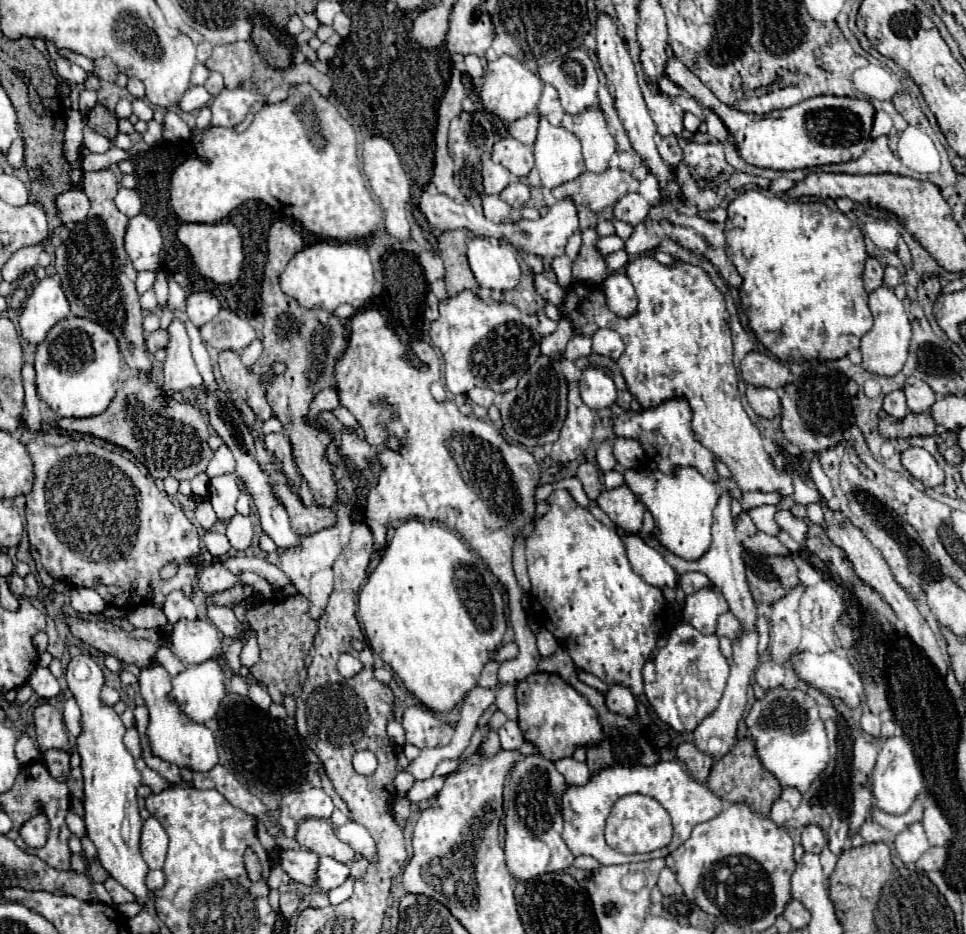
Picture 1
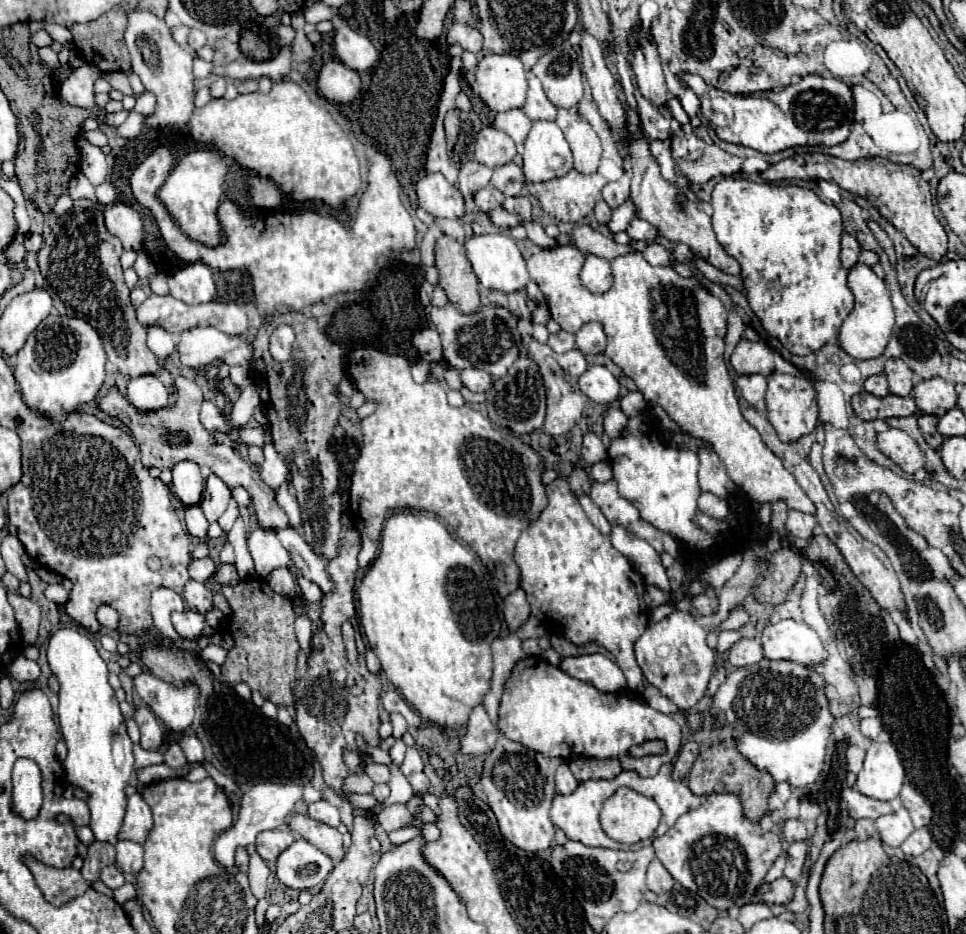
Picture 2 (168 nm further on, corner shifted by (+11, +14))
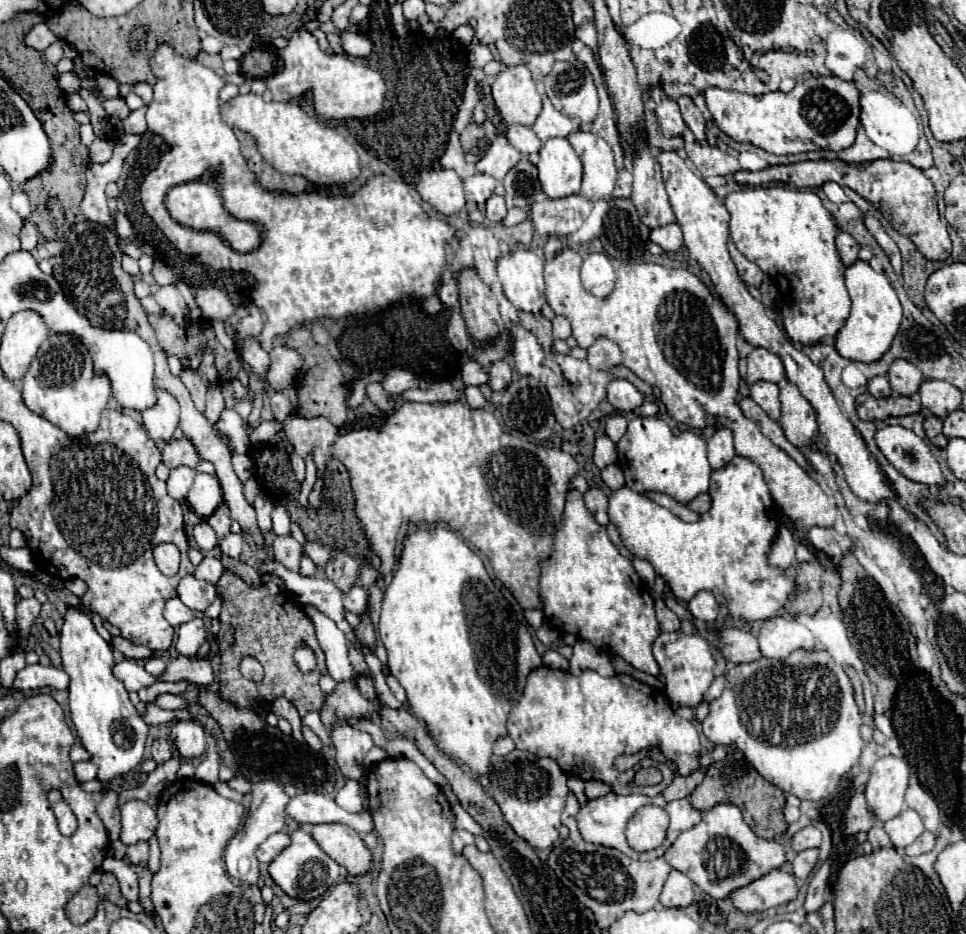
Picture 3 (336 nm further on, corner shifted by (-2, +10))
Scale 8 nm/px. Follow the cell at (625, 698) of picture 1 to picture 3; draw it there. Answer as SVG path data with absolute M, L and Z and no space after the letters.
M578 640L574 644L574 654L570 658L570 672L572 674L582 674L584 670L594 670L602 676L614 676L614 666L602 650L594 648L590 642Z

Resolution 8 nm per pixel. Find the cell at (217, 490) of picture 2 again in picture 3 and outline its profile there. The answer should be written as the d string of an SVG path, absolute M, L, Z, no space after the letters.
M222 504L210 518L208 518L208 524L216 530L218 534L218 540L222 540L226 534L230 534L230 510L226 510L226 504Z

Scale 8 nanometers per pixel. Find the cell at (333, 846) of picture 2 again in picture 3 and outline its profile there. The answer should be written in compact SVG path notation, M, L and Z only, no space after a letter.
M314 824L312 838L332 860L344 866L350 876L366 872L372 864L372 854L358 832L344 824Z

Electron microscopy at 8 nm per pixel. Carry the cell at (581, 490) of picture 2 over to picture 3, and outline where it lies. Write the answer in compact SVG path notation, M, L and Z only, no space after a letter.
M588 488L588 492L584 494L584 500L586 500L588 510L594 514L594 518L596 518L602 526L606 526L606 524L608 524L608 514L606 514L608 498L606 498L606 494L604 494L600 488Z

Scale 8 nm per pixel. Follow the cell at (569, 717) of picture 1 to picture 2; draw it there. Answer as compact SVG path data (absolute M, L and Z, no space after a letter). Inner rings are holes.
M527 656L519 660L511 672L511 676L505 682L501 706L499 706L499 718L497 718L497 730L505 738L513 742L521 742L529 750L541 752L549 758L617 758L623 766L623 770L633 770L639 776L653 776L659 772L663 764L671 764L675 754L681 748L681 726L667 714L653 710L637 692L631 692L629 688L617 690L617 692L599 692L593 684L577 680L569 674L565 674L561 668L551 666L541 656ZM647 740L665 740L667 752L661 756L645 756L645 758L631 758L627 750L635 744L643 744Z

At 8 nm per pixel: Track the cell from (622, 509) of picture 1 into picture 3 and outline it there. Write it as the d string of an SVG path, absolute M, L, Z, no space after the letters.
M736 456L726 468L712 472L708 493L712 496L712 508L702 514L698 522L692 524L682 522L668 508L656 504L644 494L630 490L628 486L612 492L608 502L608 516L610 522L618 526L628 552L636 558L648 560L654 566L656 574L660 574L670 584L676 598L688 602L696 596L698 590L710 590L718 598L718 602L724 602L730 608L730 616L734 618L768 620L776 616L776 612L786 604L788 596L792 594L794 580L788 578L784 570L770 568L766 562L766 556L778 530L778 510L768 492L760 468L754 462Z

